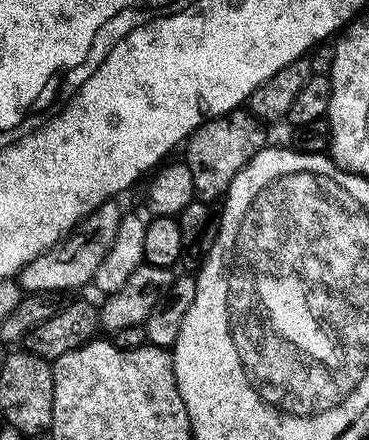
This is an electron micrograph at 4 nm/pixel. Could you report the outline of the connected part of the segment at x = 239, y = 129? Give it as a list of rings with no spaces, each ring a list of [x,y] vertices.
[[[248,100],[236,104],[228,112],[211,114],[197,122],[184,139],[184,157],[188,168],[192,168],[195,195],[202,200],[229,195],[236,184],[236,176],[240,176],[246,165],[265,147],[262,145],[269,140],[270,130],[272,124],[261,118]]]

